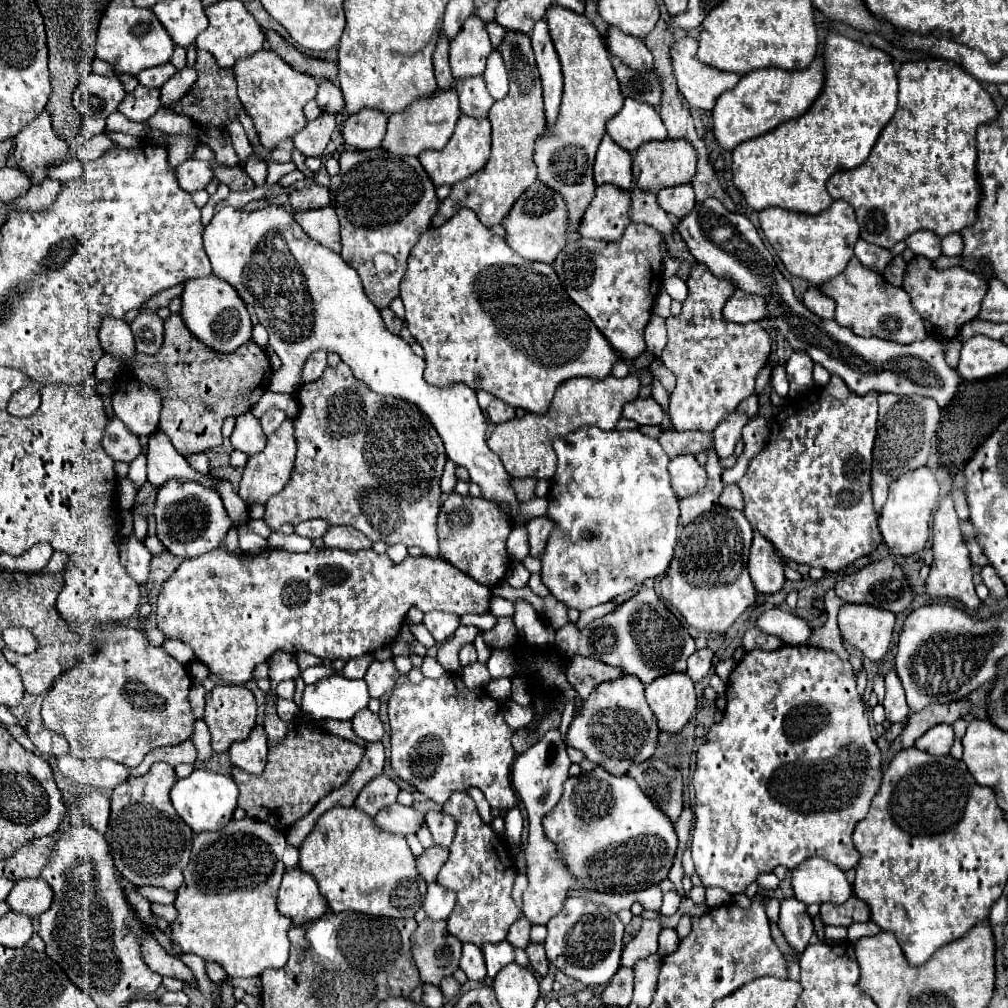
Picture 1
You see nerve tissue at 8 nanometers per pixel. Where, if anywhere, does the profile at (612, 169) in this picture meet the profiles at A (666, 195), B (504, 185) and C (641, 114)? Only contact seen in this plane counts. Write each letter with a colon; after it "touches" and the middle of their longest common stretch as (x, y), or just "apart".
A: apart
B: apart
C: touches (618, 144)

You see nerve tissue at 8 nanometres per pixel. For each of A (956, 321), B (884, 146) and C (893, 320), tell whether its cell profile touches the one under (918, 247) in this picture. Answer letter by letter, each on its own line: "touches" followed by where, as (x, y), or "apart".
A: touches (923, 256)
B: touches (924, 229)
C: apart

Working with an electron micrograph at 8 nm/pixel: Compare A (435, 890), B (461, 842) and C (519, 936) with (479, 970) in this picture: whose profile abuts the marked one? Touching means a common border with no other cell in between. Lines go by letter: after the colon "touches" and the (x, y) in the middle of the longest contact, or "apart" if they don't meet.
A: apart
B: touches (472, 943)
C: apart

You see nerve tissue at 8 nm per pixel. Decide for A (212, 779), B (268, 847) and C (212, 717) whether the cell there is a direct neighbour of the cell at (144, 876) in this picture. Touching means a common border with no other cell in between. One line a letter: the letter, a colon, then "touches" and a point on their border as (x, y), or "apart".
A: touches (177, 812)
B: touches (187, 863)
C: apart

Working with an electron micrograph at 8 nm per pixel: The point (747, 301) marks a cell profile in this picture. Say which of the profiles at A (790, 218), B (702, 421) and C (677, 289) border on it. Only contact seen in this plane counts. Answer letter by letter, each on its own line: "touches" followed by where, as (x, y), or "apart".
A: apart
B: touches (730, 320)
C: apart

